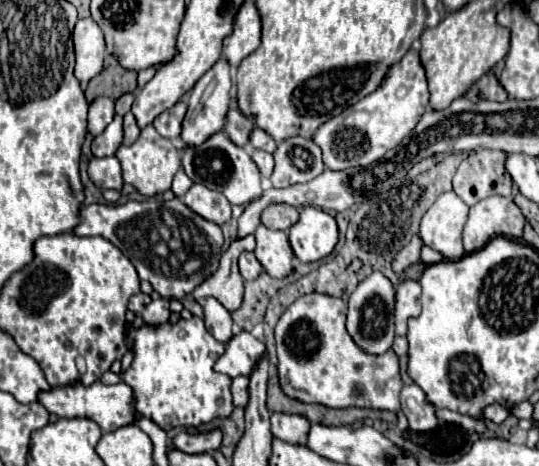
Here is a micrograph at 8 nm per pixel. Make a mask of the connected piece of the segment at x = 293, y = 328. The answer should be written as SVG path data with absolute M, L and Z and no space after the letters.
M309 293L293 301L275 327L279 381L285 395L319 403L331 409L369 407L399 411L399 393L403 389L399 357L389 349L383 355L363 351L345 329L347 303L325 293Z

